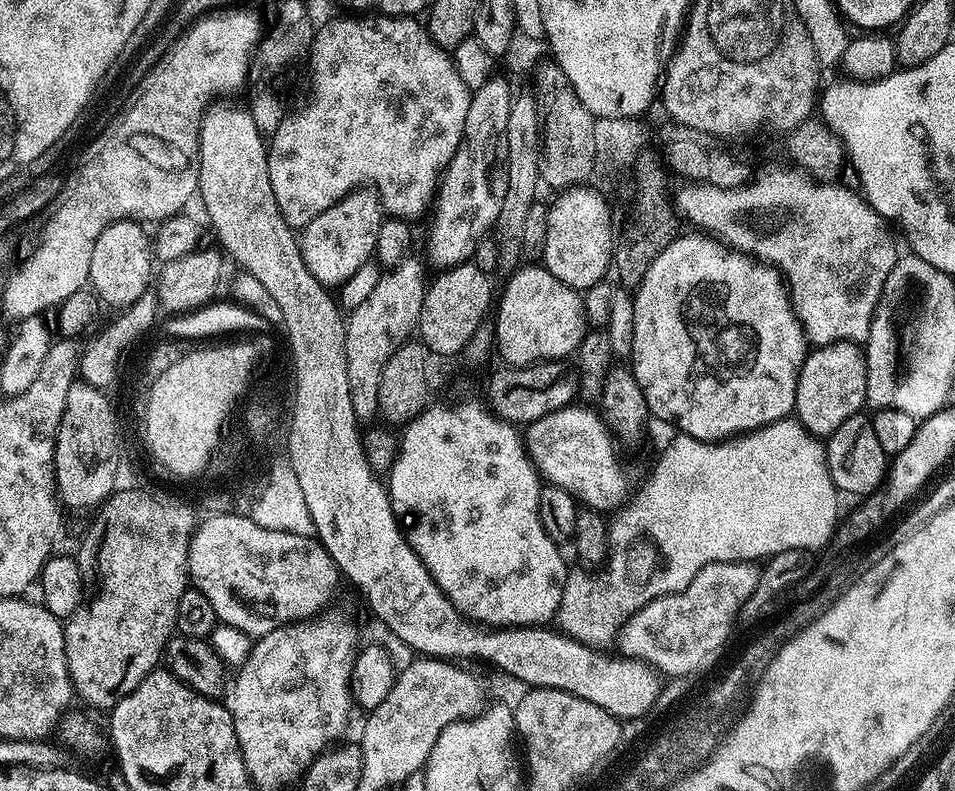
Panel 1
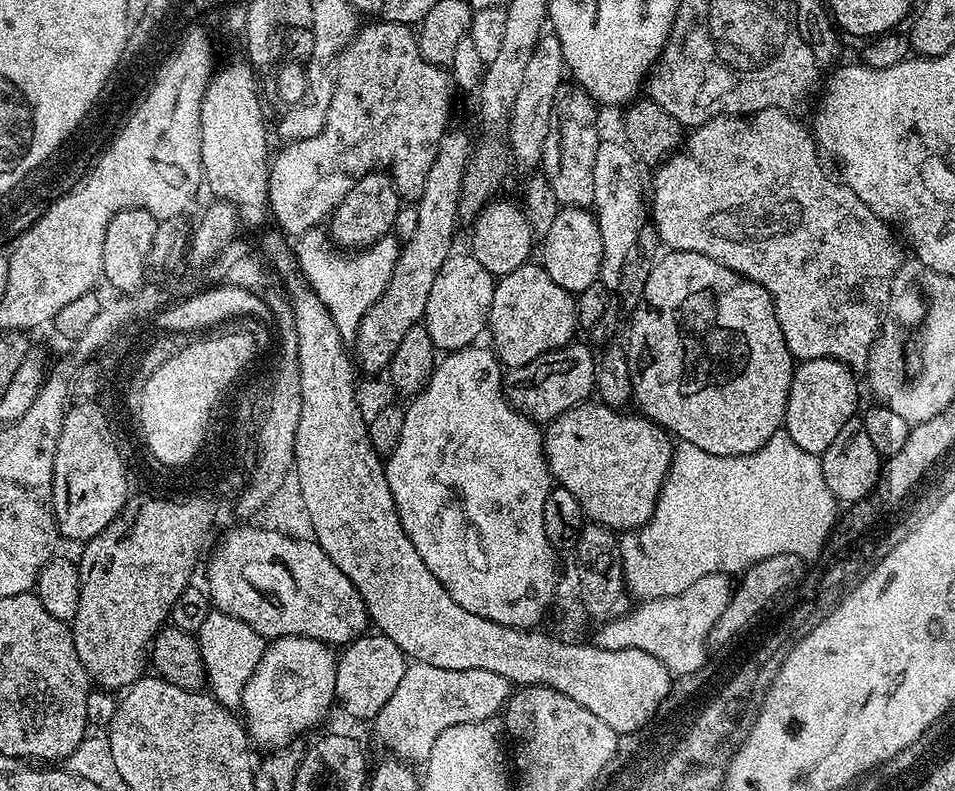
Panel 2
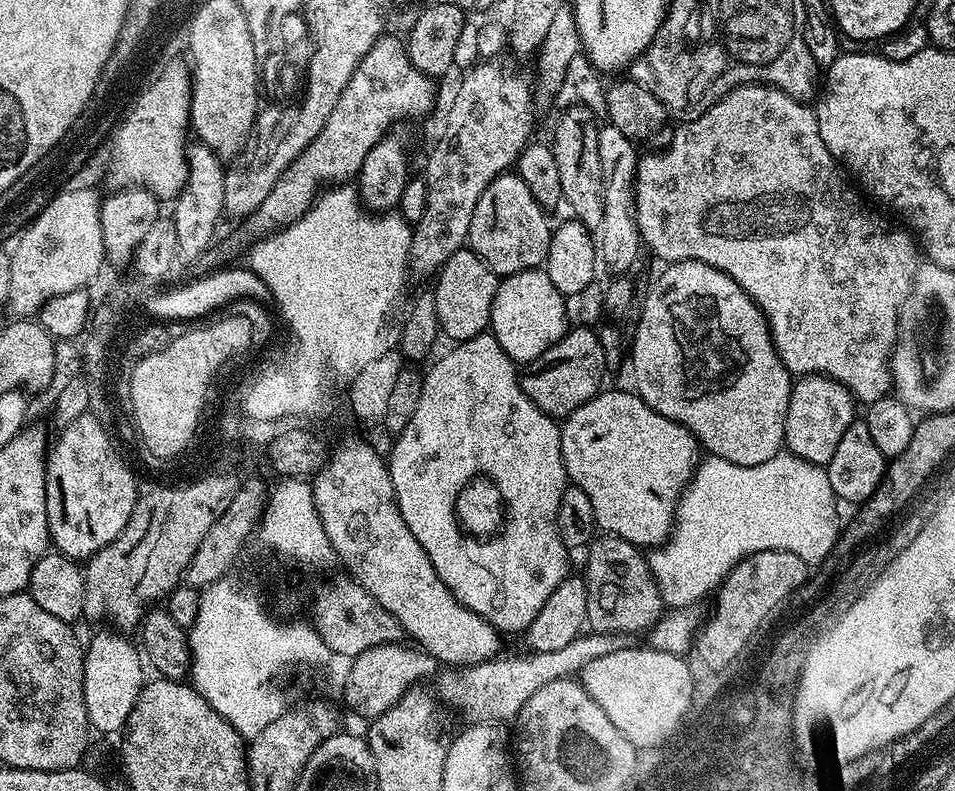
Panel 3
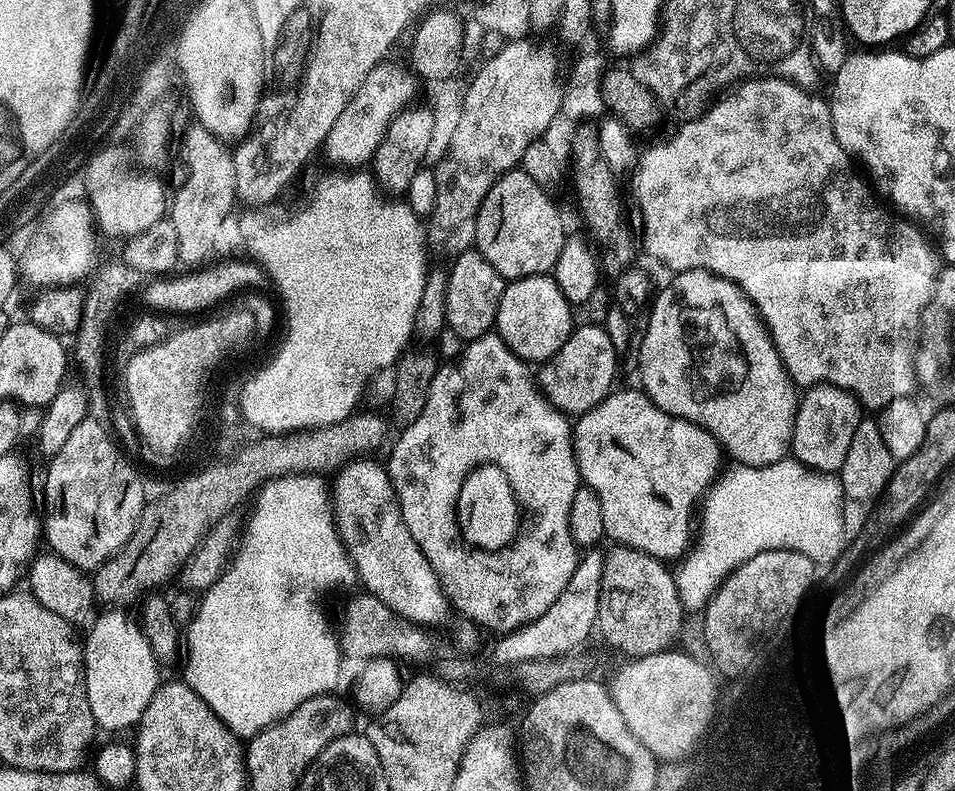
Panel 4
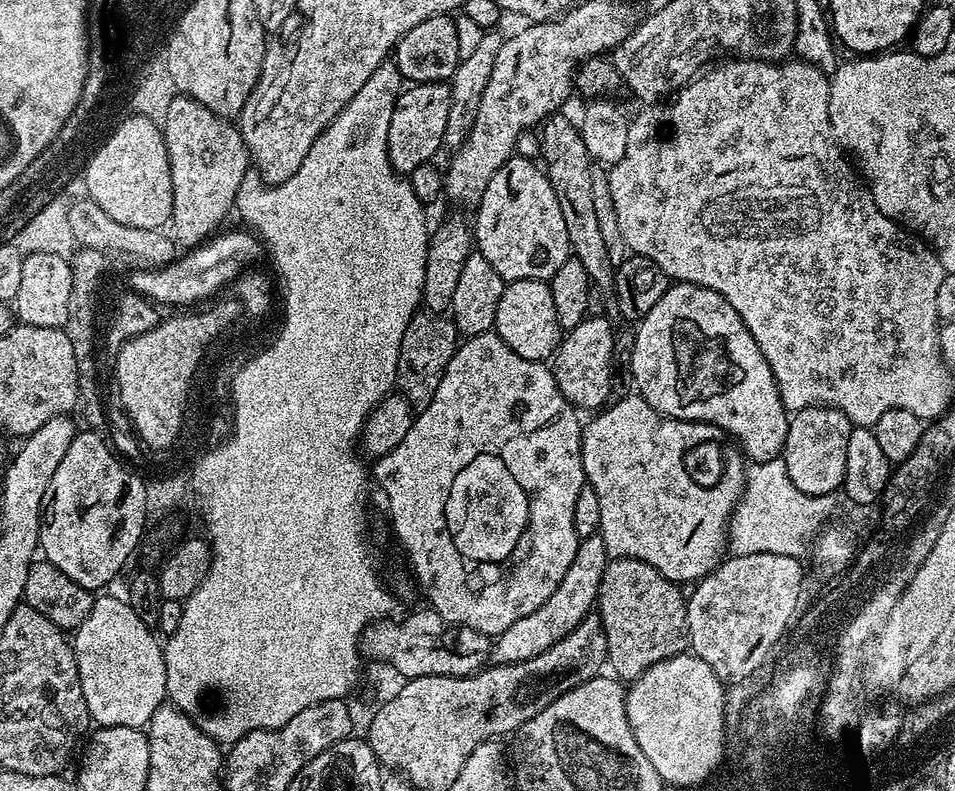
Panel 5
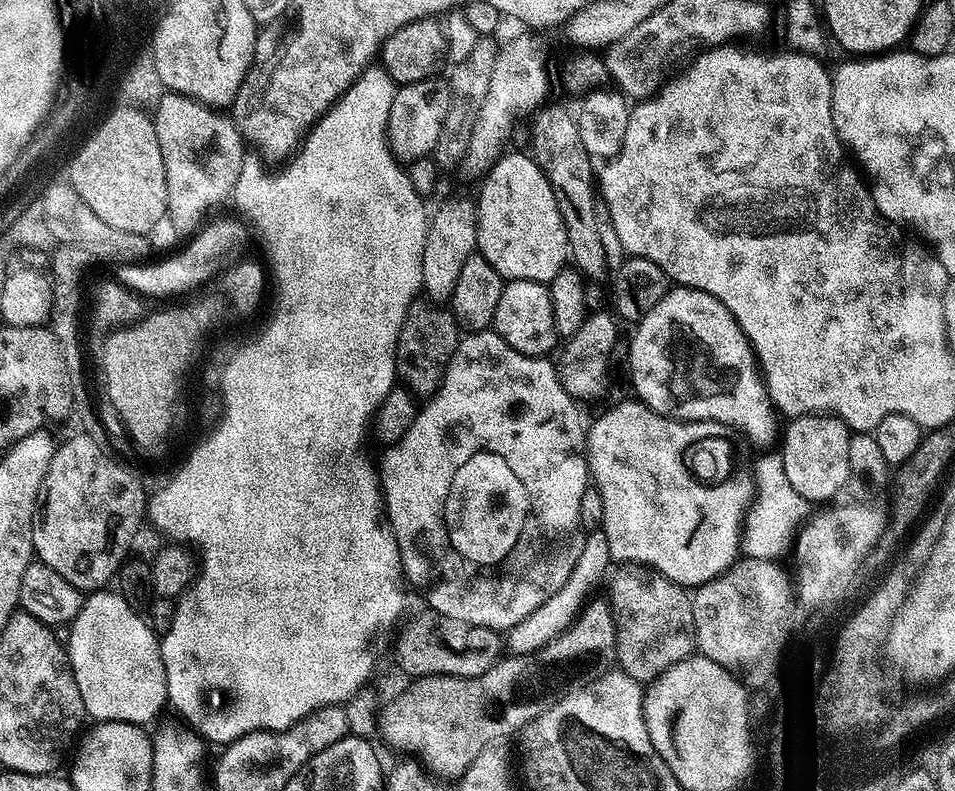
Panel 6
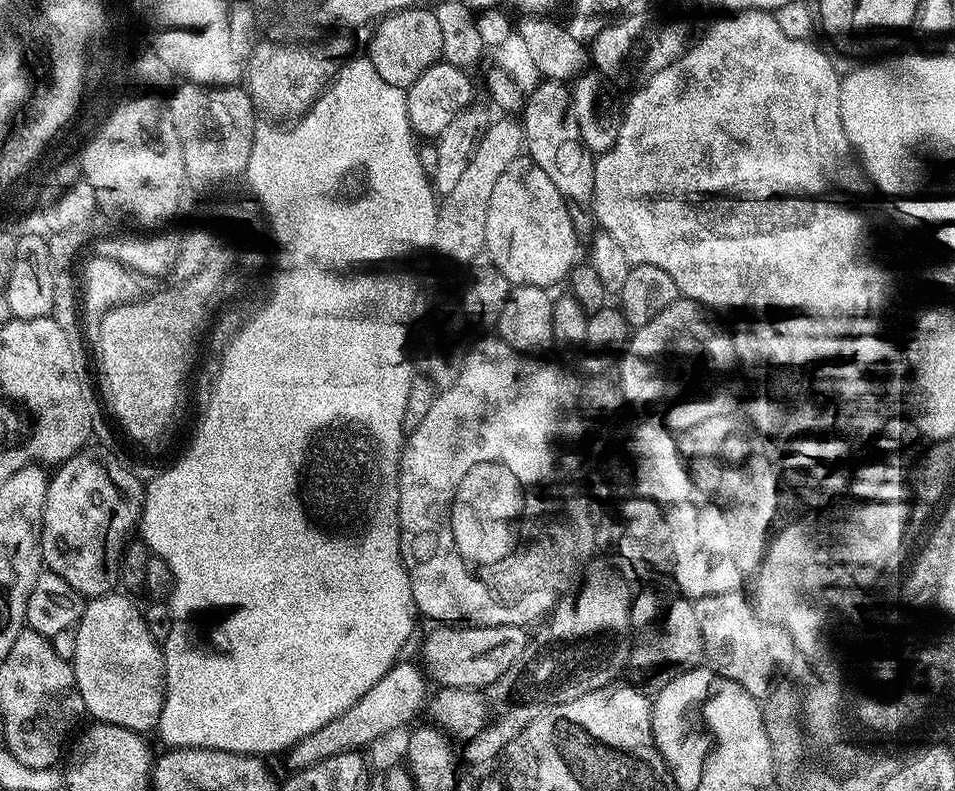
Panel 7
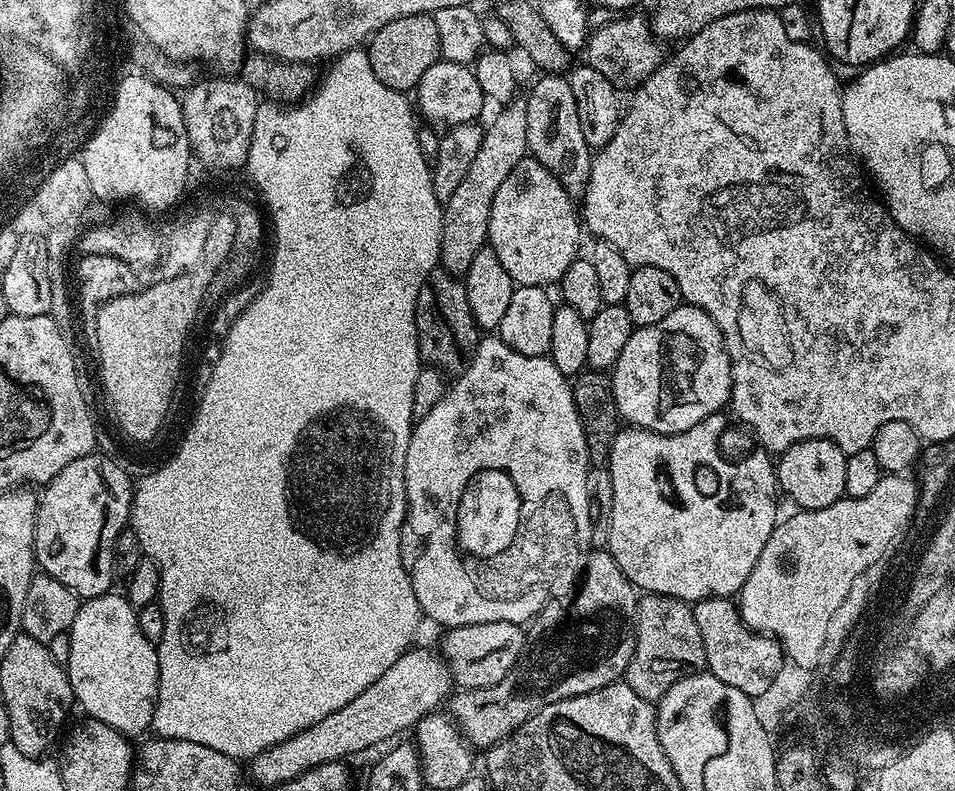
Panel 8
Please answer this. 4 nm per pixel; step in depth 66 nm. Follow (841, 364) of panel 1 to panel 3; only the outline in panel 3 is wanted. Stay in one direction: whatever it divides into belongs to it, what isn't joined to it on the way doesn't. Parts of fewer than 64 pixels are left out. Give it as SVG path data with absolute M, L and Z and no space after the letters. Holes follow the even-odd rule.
M809 374L799 377L792 385L788 422L784 425L784 439L789 453L811 464L827 466L842 442L842 436L857 419L857 401L848 387L830 376Z

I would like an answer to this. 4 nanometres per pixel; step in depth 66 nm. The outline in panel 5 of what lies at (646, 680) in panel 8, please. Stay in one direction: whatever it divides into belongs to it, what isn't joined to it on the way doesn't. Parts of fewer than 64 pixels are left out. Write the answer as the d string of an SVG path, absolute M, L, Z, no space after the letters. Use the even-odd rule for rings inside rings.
M629 556L609 559L602 574L598 612L608 639L608 664L616 667L621 672L621 677L635 678L650 666L681 655L689 647L688 605L685 593L680 593L676 588L679 587L673 581L666 579L661 572L654 570L654 566L646 562Z

